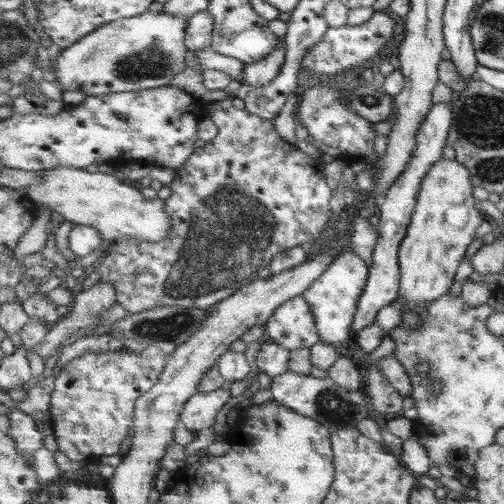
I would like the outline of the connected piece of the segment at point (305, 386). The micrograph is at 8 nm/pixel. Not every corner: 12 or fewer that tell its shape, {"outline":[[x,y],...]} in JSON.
{"outline":[[289,369],[275,400],[330,432],[355,428],[374,404],[331,377]]}

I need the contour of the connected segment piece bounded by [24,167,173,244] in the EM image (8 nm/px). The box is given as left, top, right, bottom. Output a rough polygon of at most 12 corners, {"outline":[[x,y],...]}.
{"outline":[[49,169],[24,188],[108,244],[167,240],[166,201],[111,174]]}

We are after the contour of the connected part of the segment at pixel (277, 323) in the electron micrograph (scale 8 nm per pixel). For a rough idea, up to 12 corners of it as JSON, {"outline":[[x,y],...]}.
{"outline":[[303,295],[283,303],[265,327],[290,351],[321,341]]}

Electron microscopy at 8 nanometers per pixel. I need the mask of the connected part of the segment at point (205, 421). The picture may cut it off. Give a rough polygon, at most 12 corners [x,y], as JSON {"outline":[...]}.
{"outline":[[229,391],[199,392],[180,420],[190,432],[215,426]]}

